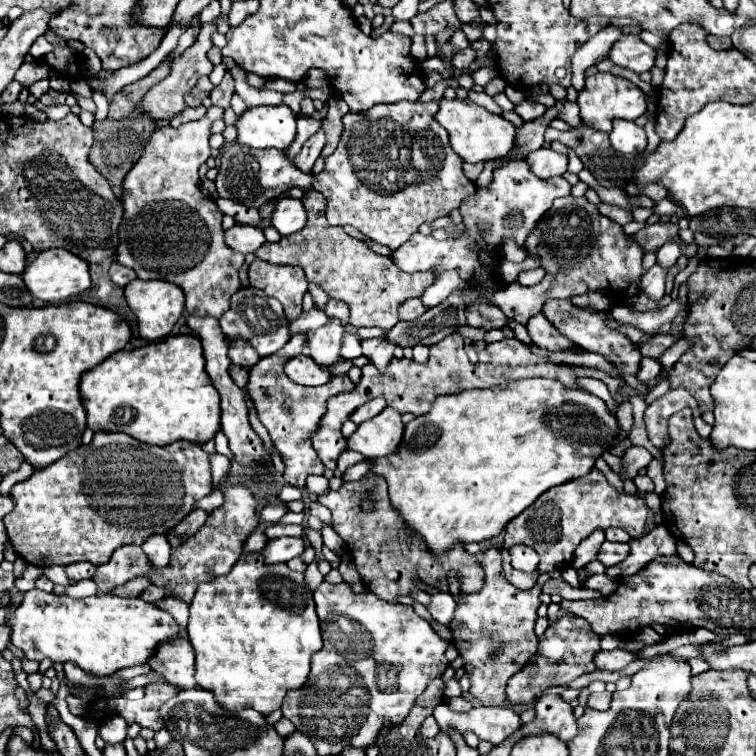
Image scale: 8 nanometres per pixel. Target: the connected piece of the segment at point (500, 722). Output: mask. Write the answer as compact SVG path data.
M439 705L435 709L435 719L441 731L473 731L481 741L489 741L493 747L501 745L505 737L511 737L523 725L519 713L513 709L483 705L473 707L469 713L453 713L447 705Z

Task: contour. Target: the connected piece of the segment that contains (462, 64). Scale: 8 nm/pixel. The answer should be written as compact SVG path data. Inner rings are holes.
M470 47L459 49L459 51L455 51L455 53L451 55L451 63L453 63L453 67L457 67L457 69L465 70L472 62L472 48Z

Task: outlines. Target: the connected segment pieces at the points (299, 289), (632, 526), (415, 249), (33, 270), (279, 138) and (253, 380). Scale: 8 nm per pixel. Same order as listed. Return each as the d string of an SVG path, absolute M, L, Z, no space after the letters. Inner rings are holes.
M255 259L249 267L251 287L263 289L269 297L281 301L289 321L301 315L301 299L307 291L305 271L295 265L273 265Z
M593 469L589 473L589 477L579 477L577 481L569 481L565 485L559 485L557 489L549 489L529 509L525 509L525 513L521 513L521 517L517 517L517 521L511 521L505 527L503 571L517 589L531 589L535 585L539 573L555 573L555 571L563 571L565 567L569 567L577 545L585 537L589 537L597 527L621 527L633 539L641 537L647 513L649 513L649 509L647 509L643 497L639 497L639 495L631 497L625 493L617 493L607 483L603 473L599 469ZM519 543L529 545L541 557L537 571L525 573L525 571L515 571L511 567L509 547L519 545Z
M509 161L507 165L495 169L493 181L487 187L477 187L477 193L469 195L461 203L461 215L465 233L459 239L436 240L431 235L423 236L415 233L405 245L393 251L393 261L401 271L429 271L441 267L445 275L437 275L435 283L425 289L419 297L421 303L431 309L443 303L453 291L465 291L465 305L475 303L483 295L477 293L477 287L483 289L503 289L505 283L497 283L491 275L499 257L499 247L503 239L515 239L517 247L525 247L525 237L533 231L533 225L551 209L557 197L567 197L571 193L571 185L563 179L537 179L531 173L525 161Z
M47 249L41 251L25 269L23 281L27 289L31 291L33 297L45 301L45 303L61 303L71 297L77 297L85 289L91 287L91 277L89 277L89 263L83 261L81 257L65 251L65 249Z
M273 105L273 107L253 107L247 109L239 121L237 121L237 131L239 131L239 143L245 143L249 147L255 149L279 149L279 151L287 151L289 145L293 143L295 135L297 135L297 125L295 125L295 113L285 105Z
M293 335L291 341L281 351L269 357L263 357L259 359L257 365L253 365L249 373L249 383L247 383L251 399L259 413L259 421L269 431L273 445L283 455L281 457L285 463L283 479L293 487L305 487L305 481L309 475L323 475L325 467L311 445L313 429L317 429L317 425L321 423L329 397L355 389L355 383L347 375L339 375L339 385L321 385L321 387L307 387L307 385L297 385L289 381L289 377L283 373L283 367L287 359L299 354L301 354L301 335Z

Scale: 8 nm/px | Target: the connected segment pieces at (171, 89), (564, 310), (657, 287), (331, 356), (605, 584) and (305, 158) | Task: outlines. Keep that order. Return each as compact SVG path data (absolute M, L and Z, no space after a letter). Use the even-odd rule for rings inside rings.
M201 25L197 41L181 57L173 59L173 69L169 71L169 77L165 77L165 81L161 81L159 85L153 85L153 89L149 89L149 93L141 99L141 105L137 105L139 111L145 111L153 119L171 119L173 115L177 115L177 113L181 113L185 109L183 95L189 93L195 87L195 83L197 83L197 79L201 75L209 75L211 69L213 69L213 63L207 57L207 51L213 45L209 41L213 31L215 31L215 25Z
M561 299L547 301L545 307L543 307L543 313L545 313L545 317L549 321L553 321L553 325L565 337L569 337L581 349L603 355L621 375L637 375L637 369L641 367L641 353L639 353L639 349L627 337L623 337L621 333L607 329L605 323L603 323L603 319L599 315L591 315L587 311L581 311L581 309L573 307L571 301L567 301L567 299L565 301L561 301Z
M655 265L641 277L641 287L645 287L645 293L649 297L653 297L653 301L659 301L663 297L665 275L667 275L667 271L661 265Z
M329 319L323 327L309 331L309 349L311 349L311 357L315 359L317 365L323 367L333 367L341 357L341 339L343 339L343 325L339 319Z
M603 573L603 575L591 575L585 587L589 587L589 589L597 589L597 591L603 593L603 597L609 597L609 595L617 589L617 581L615 581L613 577L605 575L605 573Z
M321 129L319 133L315 133L313 137L309 137L309 139L305 141L305 145L301 147L299 155L295 157L295 167L297 167L297 169L303 169L303 173L311 173L315 161L317 161L319 155L321 155L323 145L325 145L325 131Z

